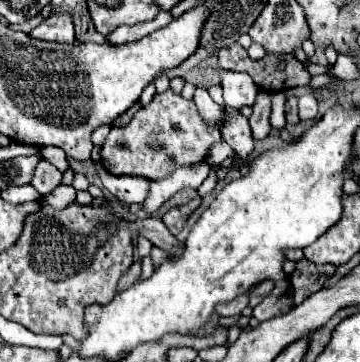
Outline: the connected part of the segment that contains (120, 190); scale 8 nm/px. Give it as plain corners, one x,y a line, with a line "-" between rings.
95,161
95,169
99,179
103,181
105,189
109,189
119,201
123,201
125,205
131,203
143,203
149,191
149,181
143,177
129,177
129,175
111,175
107,173
99,161

